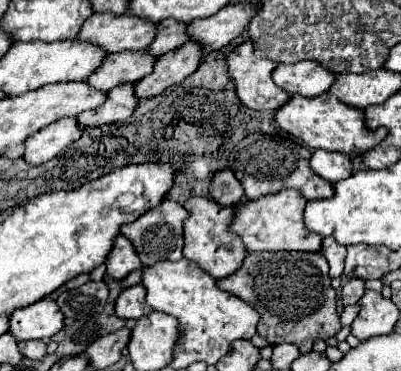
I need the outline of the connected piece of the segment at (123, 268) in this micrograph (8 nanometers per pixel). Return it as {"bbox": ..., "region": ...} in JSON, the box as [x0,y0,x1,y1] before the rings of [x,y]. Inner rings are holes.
{"bbox":[106,235,142,279],"region":[[[118,235],[116,237],[116,243],[114,243],[114,249],[112,253],[108,255],[106,259],[106,269],[108,269],[108,275],[112,279],[124,279],[128,273],[132,273],[134,269],[140,269],[142,267],[142,261],[140,257],[134,253],[134,245],[128,237],[124,235]]]}

